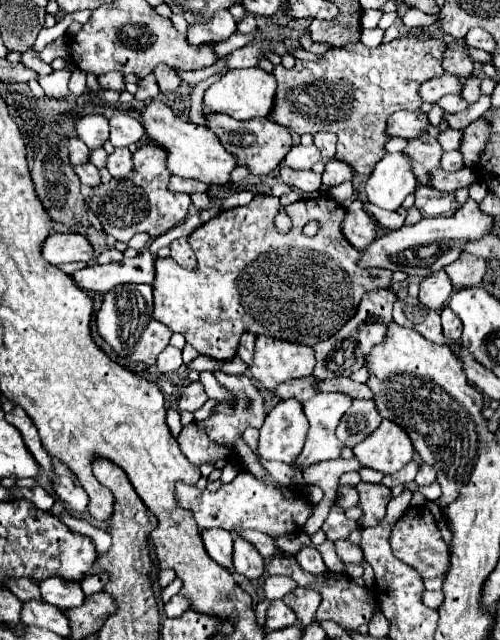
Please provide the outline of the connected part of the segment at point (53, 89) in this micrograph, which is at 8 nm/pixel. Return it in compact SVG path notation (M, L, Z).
M71 69L53 71L51 75L41 77L39 79L39 85L43 87L43 91L45 91L47 97L51 97L51 99L63 99L63 97L69 95L69 89L67 89L69 75L71 75Z

